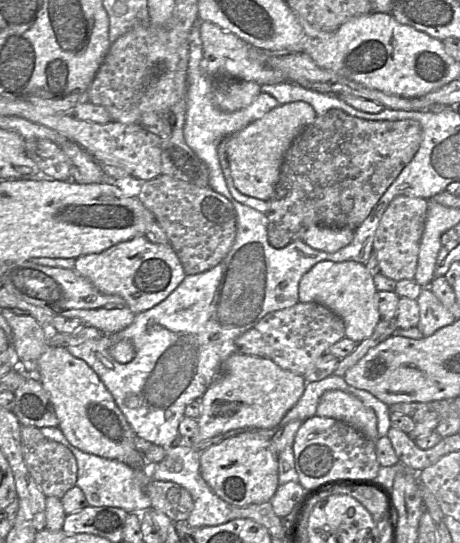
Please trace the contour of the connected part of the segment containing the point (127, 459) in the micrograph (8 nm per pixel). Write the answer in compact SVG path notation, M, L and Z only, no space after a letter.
M51 345L39 358L34 376L46 391L58 427L70 444L85 453L116 460L131 467L144 466L144 456L134 445L135 433L111 393L84 360L71 355L65 347Z

